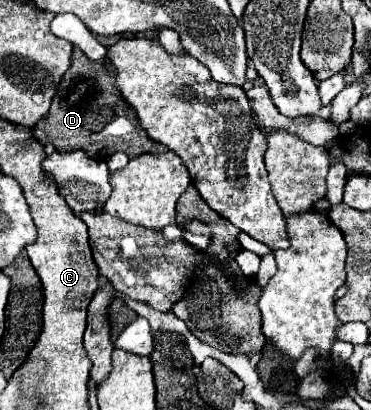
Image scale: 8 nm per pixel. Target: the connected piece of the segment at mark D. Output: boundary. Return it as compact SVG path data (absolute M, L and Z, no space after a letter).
M74 49L72 51L72 65L64 73L64 77L58 85L50 113L42 121L38 121L38 125L32 127L32 133L36 135L36 139L40 143L44 143L44 141L52 143L58 151L82 149L82 151L86 151L88 155L94 155L94 157L114 153L114 151L122 151L128 157L136 157L136 155L142 155L142 153L154 153L154 155L164 153L166 147L162 147L156 141L150 141L150 137L142 129L136 129L130 135L100 137L100 141L94 141L94 133L102 131L124 109L122 107L124 99L114 85L114 75L116 75L116 71L114 71L114 67L108 59L92 61L80 49Z

